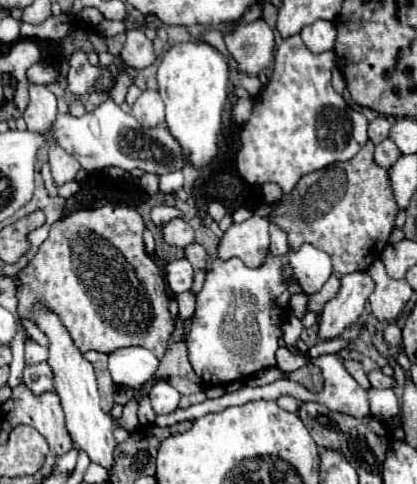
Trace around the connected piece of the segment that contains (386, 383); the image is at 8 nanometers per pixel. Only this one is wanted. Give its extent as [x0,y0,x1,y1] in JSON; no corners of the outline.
[367,369,397,389]

